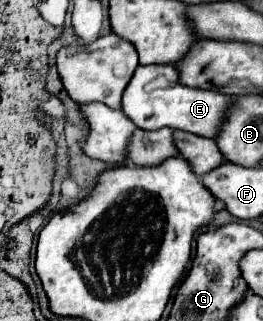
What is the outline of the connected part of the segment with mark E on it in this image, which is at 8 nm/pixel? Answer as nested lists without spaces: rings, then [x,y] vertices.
[[[138,65],[134,79],[126,87],[126,95],[122,99],[122,111],[138,123],[140,129],[154,131],[162,127],[192,131],[202,137],[216,139],[222,131],[224,121],[228,119],[228,111],[236,97],[224,95],[212,89],[196,89],[180,83],[180,71],[174,65]]]

